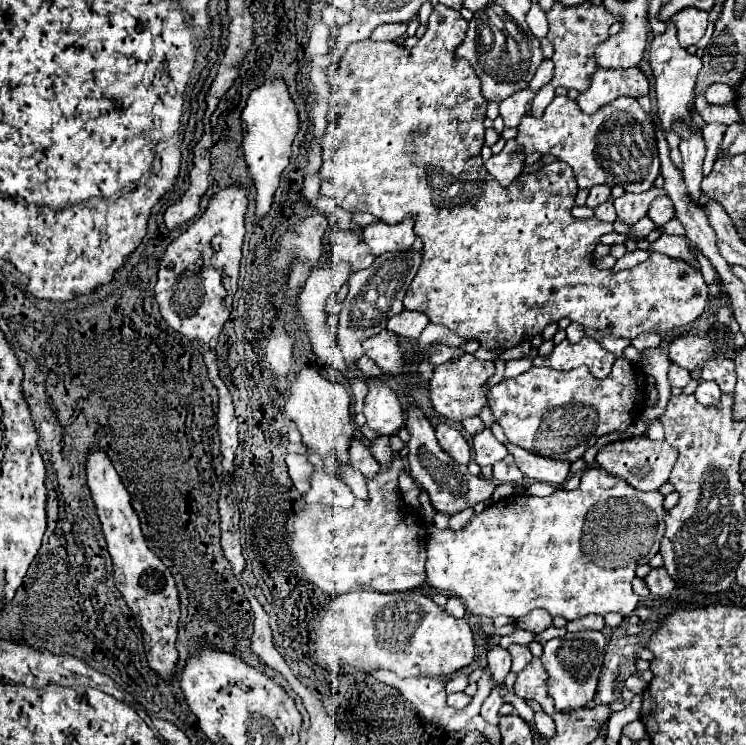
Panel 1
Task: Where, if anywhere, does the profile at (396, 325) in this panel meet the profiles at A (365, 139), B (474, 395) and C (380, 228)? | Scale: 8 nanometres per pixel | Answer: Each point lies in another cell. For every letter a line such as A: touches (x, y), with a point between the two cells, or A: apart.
A: touches (420, 312)
B: apart
C: apart

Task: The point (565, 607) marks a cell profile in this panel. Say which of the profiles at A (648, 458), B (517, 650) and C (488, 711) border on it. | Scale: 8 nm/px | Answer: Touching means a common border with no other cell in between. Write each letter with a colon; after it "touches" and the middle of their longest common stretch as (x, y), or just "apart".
A: touches (623, 480)
B: apart
C: apart

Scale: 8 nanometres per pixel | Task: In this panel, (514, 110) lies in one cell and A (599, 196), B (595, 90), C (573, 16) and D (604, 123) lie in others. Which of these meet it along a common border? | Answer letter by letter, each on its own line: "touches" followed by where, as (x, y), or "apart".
A: apart
B: apart
C: touches (532, 103)
D: touches (522, 118)

